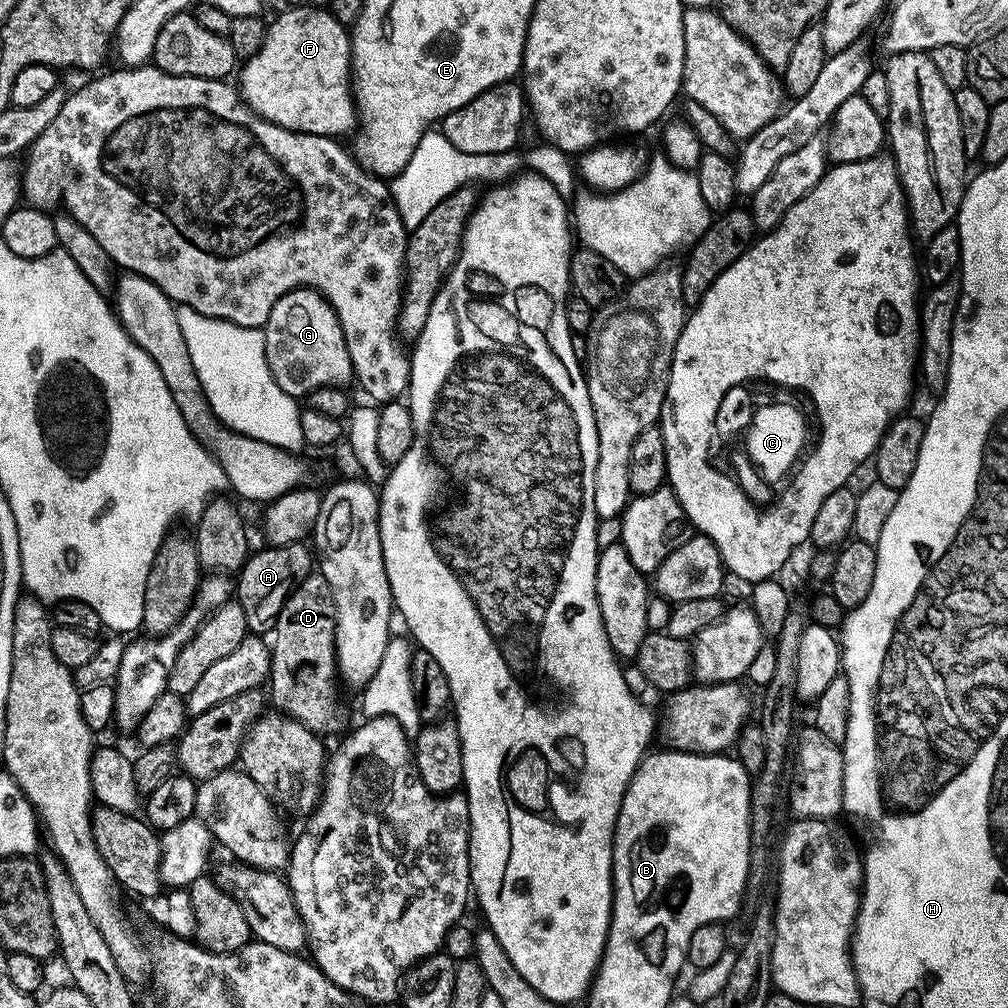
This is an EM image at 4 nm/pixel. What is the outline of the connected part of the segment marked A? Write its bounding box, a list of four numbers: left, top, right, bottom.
[234,543,314,630]

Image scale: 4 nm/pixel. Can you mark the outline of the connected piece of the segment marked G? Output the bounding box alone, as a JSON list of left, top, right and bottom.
[262,288,353,398]

